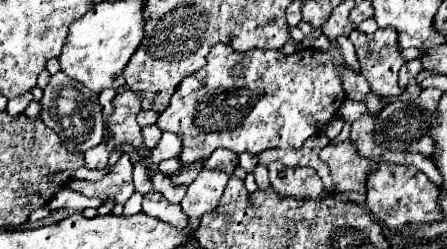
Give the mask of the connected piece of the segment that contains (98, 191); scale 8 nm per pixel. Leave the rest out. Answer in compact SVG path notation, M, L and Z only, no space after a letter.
M124 153L110 170L106 178L100 182L88 182L88 180L74 180L70 182L70 188L90 196L90 198L116 198L116 204L126 204L126 200L134 192L132 184L132 164L129 155Z

